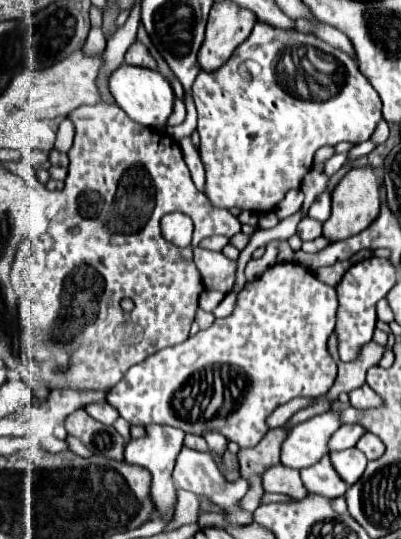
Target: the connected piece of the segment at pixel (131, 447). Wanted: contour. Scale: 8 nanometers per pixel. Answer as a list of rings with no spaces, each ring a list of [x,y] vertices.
[[[148,426],[146,428],[146,436],[138,438],[138,440],[130,440],[126,450],[124,450],[124,460],[128,464],[136,464],[146,468],[152,474],[152,488],[150,488],[150,500],[154,504],[154,510],[172,520],[174,518],[174,508],[176,508],[176,486],[172,482],[172,460],[176,460],[178,452],[184,446],[184,432],[178,428],[170,428],[170,426]]]

